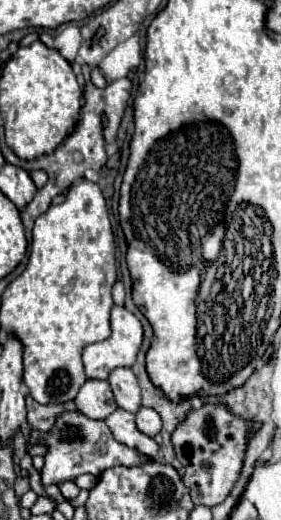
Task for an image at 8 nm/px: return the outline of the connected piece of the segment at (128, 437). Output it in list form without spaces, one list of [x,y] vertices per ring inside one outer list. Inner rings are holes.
[[[116,409],[116,411],[114,411],[112,415],[108,415],[104,421],[106,421],[106,425],[110,427],[112,435],[114,435],[120,443],[126,443],[128,447],[134,447],[134,449],[142,451],[144,455],[156,457],[156,453],[158,453],[158,443],[156,443],[154,439],[150,439],[148,435],[142,435],[142,433],[136,429],[136,423],[134,423],[130,411]]]

